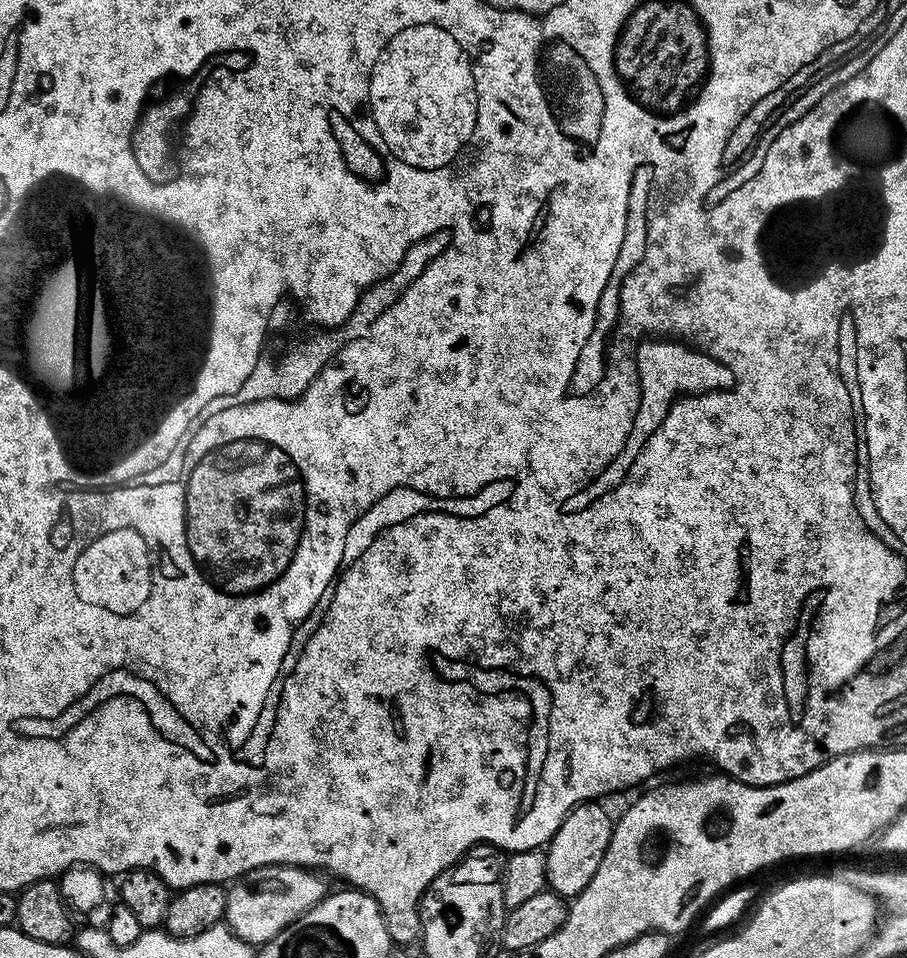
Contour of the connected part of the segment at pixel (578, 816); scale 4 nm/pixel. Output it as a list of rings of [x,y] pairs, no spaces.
[[[585,802],[579,808],[572,809],[562,826],[558,826],[558,830],[551,833],[547,841],[547,887],[562,898],[575,898],[582,890],[586,890],[586,882],[594,878],[598,862],[602,862],[602,854],[606,854],[614,820],[608,817],[602,805],[600,802]]]

